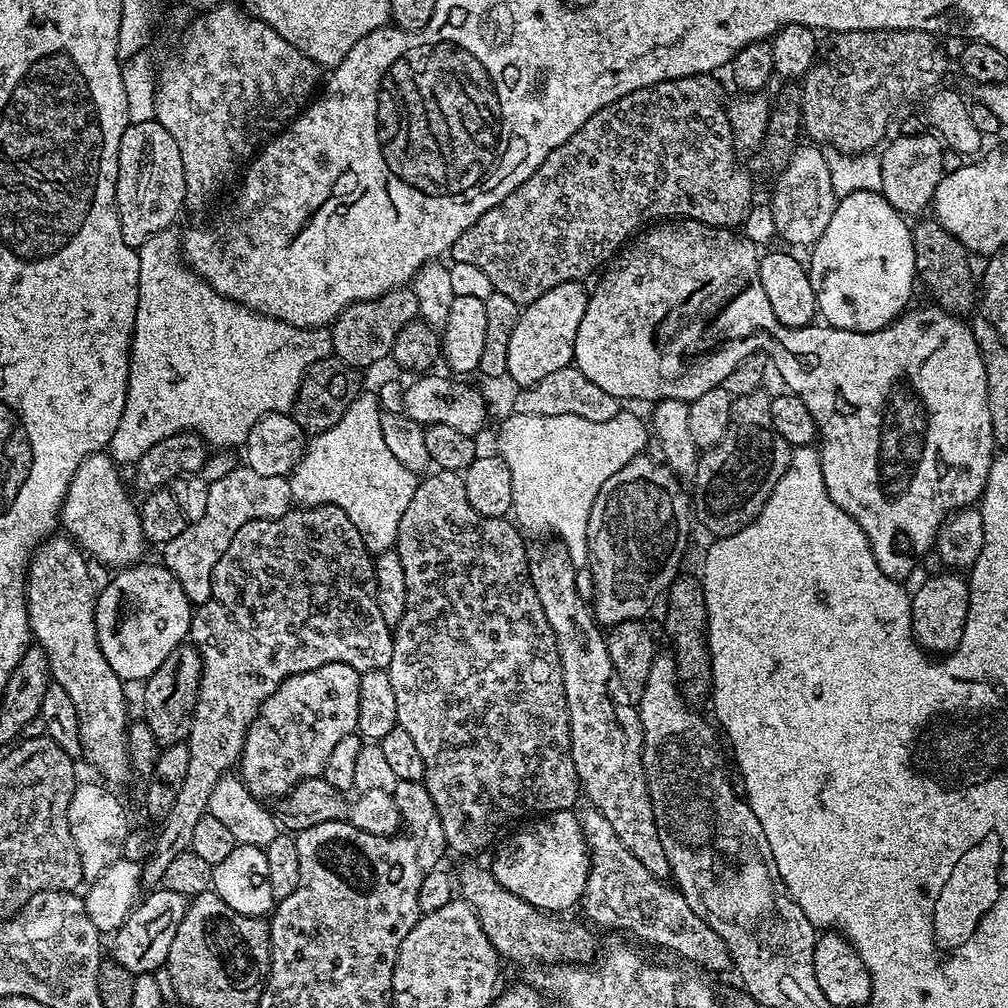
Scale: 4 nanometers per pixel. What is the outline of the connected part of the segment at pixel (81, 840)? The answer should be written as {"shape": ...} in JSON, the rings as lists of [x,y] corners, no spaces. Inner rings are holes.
{"shape":[[[77,783],[70,798],[68,821],[70,834],[74,834],[74,846],[78,846],[78,858],[82,858],[84,880],[91,882],[125,855],[124,843],[128,840],[128,816],[124,804],[103,783]]]}

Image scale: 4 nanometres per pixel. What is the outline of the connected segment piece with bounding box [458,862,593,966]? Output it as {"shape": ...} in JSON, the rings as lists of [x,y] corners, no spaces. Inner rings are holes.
{"shape":[[[464,862],[458,876],[458,892],[464,901],[474,910],[478,922],[482,922],[482,930],[496,947],[501,957],[509,956],[522,964],[571,964],[573,962],[588,962],[592,956],[592,936],[576,924],[570,925],[556,914],[545,914],[539,908],[530,906],[518,894],[510,894],[492,876],[487,867],[479,868],[476,862]]]}

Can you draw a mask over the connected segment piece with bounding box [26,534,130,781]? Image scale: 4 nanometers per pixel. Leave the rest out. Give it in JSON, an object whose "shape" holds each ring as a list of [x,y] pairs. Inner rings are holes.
{"shape":[[[53,534],[43,541],[32,553],[28,565],[28,621],[35,643],[44,649],[48,659],[51,679],[62,686],[74,702],[83,758],[105,776],[105,781],[124,780],[130,776],[126,739],[130,715],[124,701],[126,684],[110,670],[110,662],[106,662],[100,649],[96,633],[98,588],[92,585],[92,572],[87,563],[85,553],[67,535]]]}

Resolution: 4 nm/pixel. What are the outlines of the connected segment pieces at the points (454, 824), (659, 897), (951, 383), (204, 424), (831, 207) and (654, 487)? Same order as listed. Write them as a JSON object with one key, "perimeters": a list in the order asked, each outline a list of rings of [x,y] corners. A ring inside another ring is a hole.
{"perimeters":[[[[443,470],[429,471],[417,483],[414,498],[410,498],[410,506],[406,506],[406,514],[402,514],[402,522],[396,535],[395,550],[398,558],[402,558],[402,570],[406,570],[406,610],[394,625],[392,634],[394,654],[386,671],[390,678],[390,686],[394,686],[394,702],[398,702],[398,725],[410,734],[415,749],[422,754],[425,763],[422,782],[428,788],[430,798],[434,798],[434,806],[438,806],[438,818],[442,818],[442,834],[446,838],[448,848],[451,851],[461,852],[464,858],[475,857],[472,855],[482,851],[483,848],[491,849],[496,831],[511,820],[523,821],[537,814],[571,809],[576,794],[578,796],[582,790],[571,754],[570,714],[566,706],[566,690],[562,682],[562,662],[558,654],[554,630],[550,630],[550,622],[546,622],[546,614],[542,614],[542,602],[538,602],[538,594],[534,594],[534,586],[530,582],[529,549],[524,548],[523,539],[525,540],[525,537],[519,527],[511,519],[478,514],[478,510],[470,506],[470,498],[466,498],[463,475]]],[[[584,806],[578,815],[588,842],[588,877],[582,909],[594,923],[606,928],[621,928],[650,944],[669,948],[680,955],[677,957],[681,961],[696,964],[710,974],[733,967],[732,955],[726,950],[722,938],[718,938],[718,934],[690,910],[690,902],[686,902],[679,888],[654,878],[654,874],[650,874],[650,870],[622,846],[618,834],[614,834],[610,822],[602,818],[597,808]]],[[[683,218],[673,219],[671,222],[660,222],[655,226],[649,227],[647,231],[639,233],[625,244],[619,252],[610,260],[607,266],[603,269],[603,276],[599,280],[596,288],[589,293],[586,311],[582,316],[581,325],[578,326],[578,333],[575,339],[575,354],[573,356],[574,366],[582,370],[582,374],[590,381],[597,383],[608,394],[613,394],[621,400],[649,400],[655,402],[657,400],[682,400],[691,402],[694,398],[702,398],[702,394],[706,394],[706,390],[711,388],[719,388],[723,385],[726,374],[730,374],[730,370],[734,370],[734,366],[738,366],[738,362],[742,362],[742,358],[746,358],[755,352],[762,352],[768,357],[771,367],[774,372],[784,379],[785,389],[790,390],[791,395],[802,398],[802,402],[806,402],[806,410],[810,410],[810,414],[816,423],[818,433],[818,451],[820,454],[820,465],[822,466],[822,478],[826,482],[826,490],[830,494],[830,498],[836,503],[839,508],[846,510],[846,514],[850,514],[850,518],[854,518],[854,522],[858,522],[858,526],[862,526],[862,530],[868,539],[870,550],[874,554],[874,558],[878,562],[878,566],[882,570],[882,574],[889,576],[891,580],[903,581],[904,576],[908,576],[912,571],[917,571],[918,558],[921,558],[926,553],[933,551],[936,543],[936,536],[940,533],[940,526],[956,511],[957,508],[970,508],[979,501],[984,494],[986,486],[986,478],[990,474],[990,466],[994,459],[994,441],[992,439],[992,427],[990,426],[990,402],[986,398],[986,366],[982,366],[982,354],[978,350],[978,342],[974,342],[974,334],[971,327],[961,317],[952,315],[951,312],[945,312],[939,306],[931,306],[932,308],[915,308],[909,307],[907,310],[900,313],[900,319],[887,324],[885,328],[880,328],[877,332],[851,332],[848,328],[833,328],[824,326],[819,328],[819,323],[813,322],[806,328],[787,328],[778,322],[778,318],[774,314],[774,310],[770,310],[770,302],[766,302],[766,290],[762,290],[762,282],[758,278],[758,266],[760,265],[761,249],[756,249],[756,244],[752,240],[747,240],[744,236],[739,236],[739,231],[730,228],[711,228],[705,224],[700,224],[696,220],[685,220]]],[[[175,227],[158,230],[158,234],[146,238],[138,249],[138,310],[134,318],[126,404],[110,445],[110,455],[120,466],[135,465],[150,446],[175,432],[195,432],[205,445],[216,450],[232,450],[243,445],[250,426],[265,412],[291,413],[306,370],[314,362],[333,355],[332,334],[327,327],[295,328],[214,291],[182,263],[182,236],[176,231]]],[[[797,147],[789,165],[775,177],[776,189],[772,192],[772,224],[776,232],[788,244],[811,246],[830,226],[830,214],[834,214],[838,199],[830,182],[828,156],[819,147]]],[[[648,454],[635,456],[622,470],[610,474],[598,490],[588,515],[588,563],[593,574],[593,594],[590,597],[592,615],[605,629],[627,620],[644,620],[656,599],[667,593],[681,571],[684,551],[688,548],[688,531],[694,528],[690,515],[690,496],[687,491],[675,496],[670,489],[678,483],[672,472],[659,459],[651,460]]]]}

